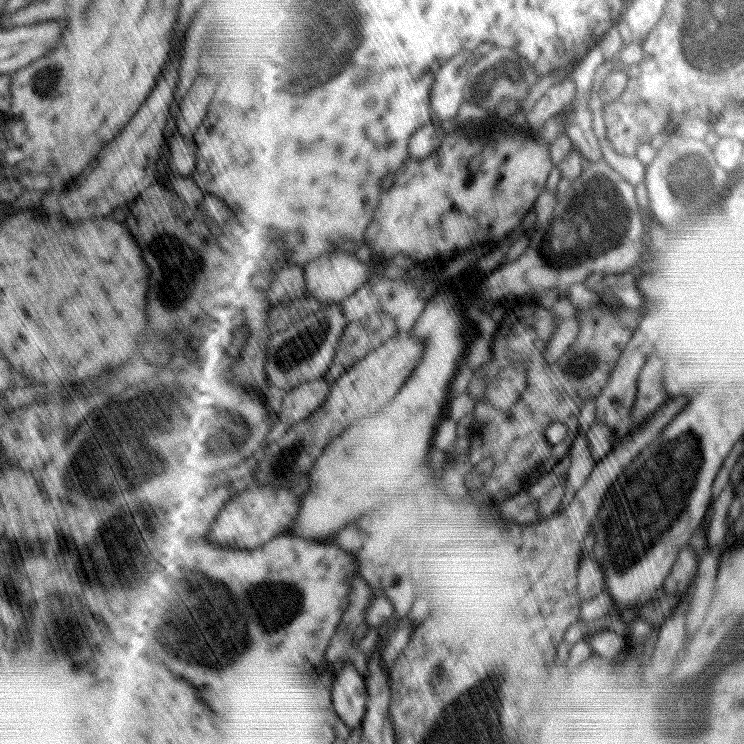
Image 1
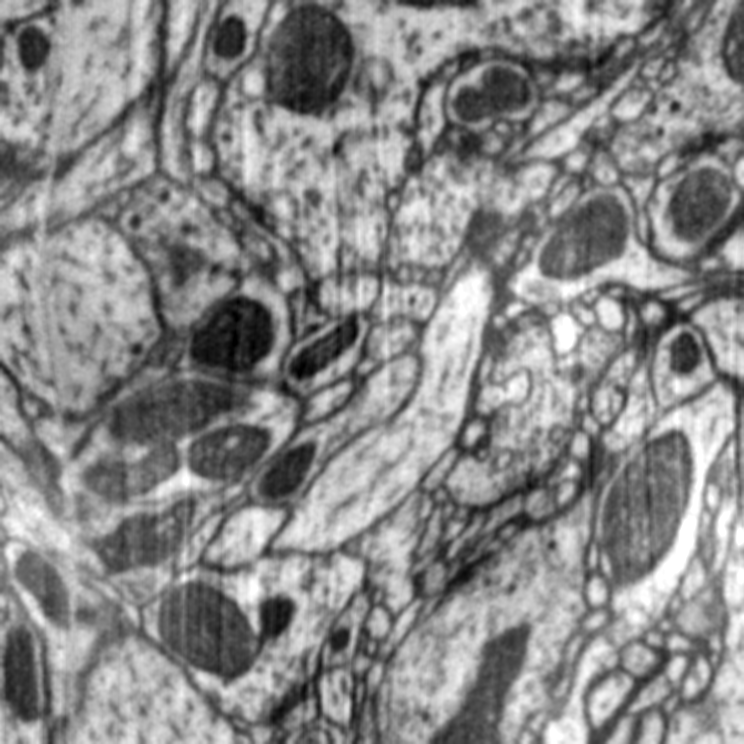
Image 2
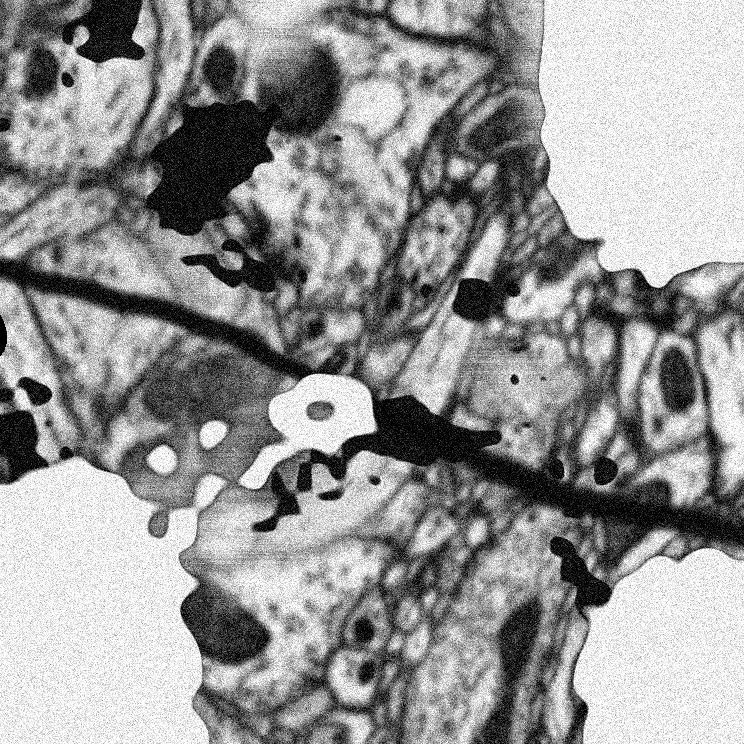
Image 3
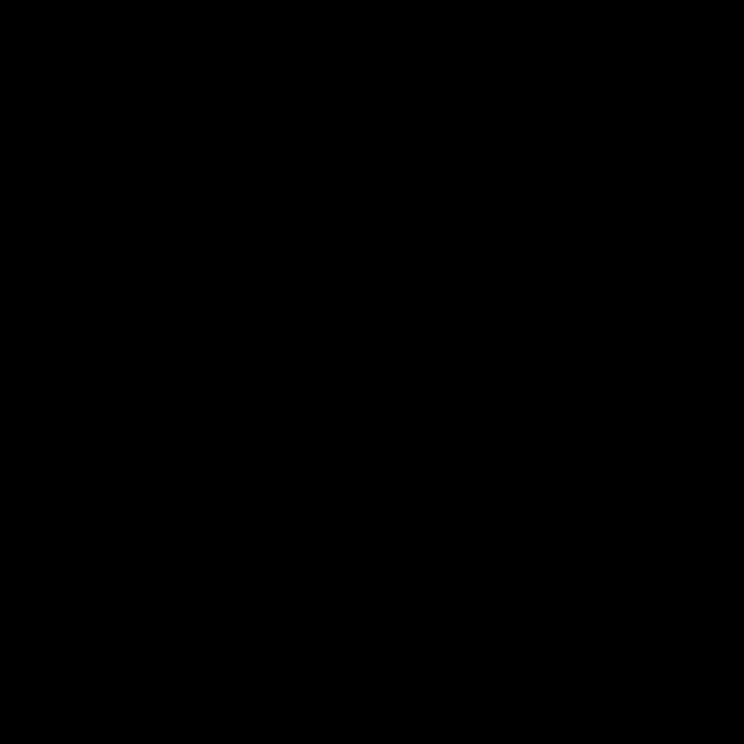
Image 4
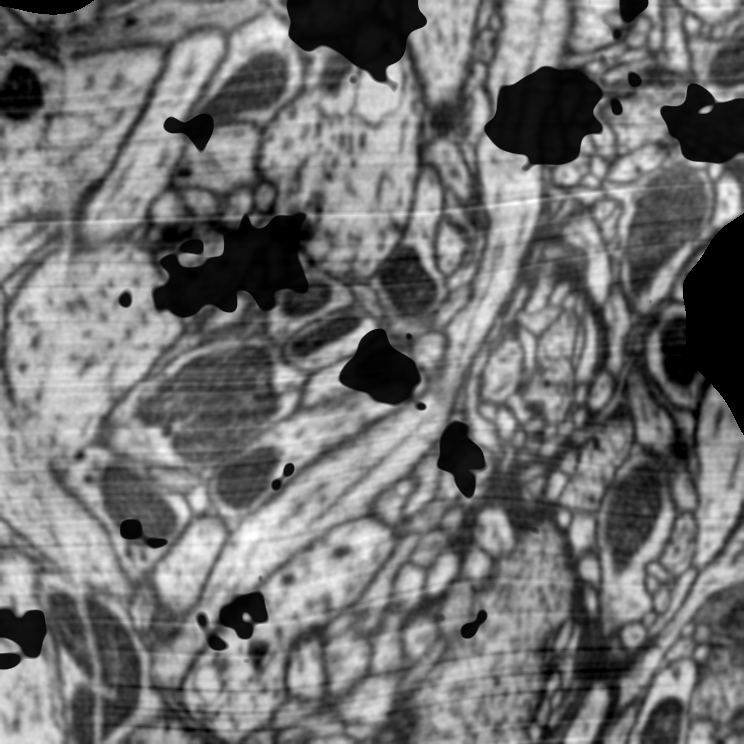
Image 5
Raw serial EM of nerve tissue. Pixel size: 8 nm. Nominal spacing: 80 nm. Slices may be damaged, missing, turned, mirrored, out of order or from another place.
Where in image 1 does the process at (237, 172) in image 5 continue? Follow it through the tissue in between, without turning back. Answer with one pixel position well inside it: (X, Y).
(194, 108)

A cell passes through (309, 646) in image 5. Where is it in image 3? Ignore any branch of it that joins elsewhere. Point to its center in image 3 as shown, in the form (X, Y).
(354, 675)

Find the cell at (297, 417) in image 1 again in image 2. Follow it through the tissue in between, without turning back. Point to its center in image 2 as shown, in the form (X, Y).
(326, 404)

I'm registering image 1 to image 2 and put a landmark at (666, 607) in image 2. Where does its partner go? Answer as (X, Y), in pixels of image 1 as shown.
(649, 601)

